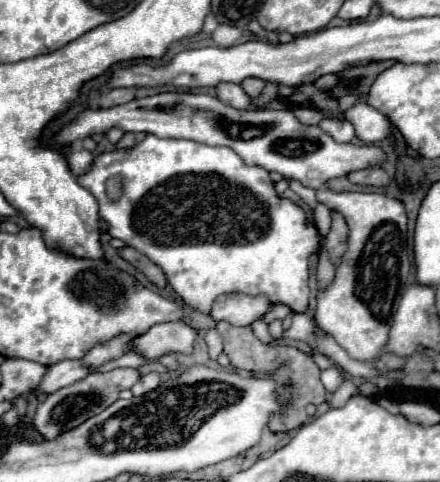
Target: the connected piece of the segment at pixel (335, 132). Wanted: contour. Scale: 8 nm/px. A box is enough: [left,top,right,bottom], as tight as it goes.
[318,118,354,142]

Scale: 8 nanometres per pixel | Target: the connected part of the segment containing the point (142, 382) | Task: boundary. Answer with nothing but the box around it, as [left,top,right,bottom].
[132,372,160,396]

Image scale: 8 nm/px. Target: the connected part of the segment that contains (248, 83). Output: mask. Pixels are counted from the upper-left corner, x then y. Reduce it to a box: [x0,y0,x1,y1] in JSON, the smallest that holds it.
[240,78,264,98]

